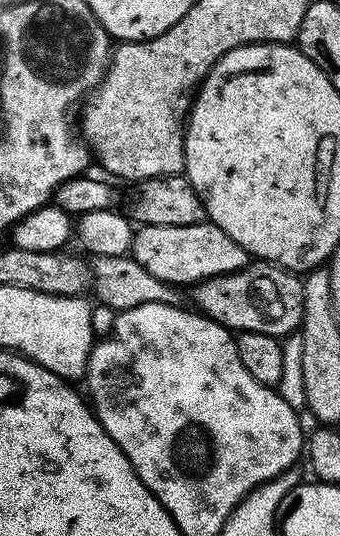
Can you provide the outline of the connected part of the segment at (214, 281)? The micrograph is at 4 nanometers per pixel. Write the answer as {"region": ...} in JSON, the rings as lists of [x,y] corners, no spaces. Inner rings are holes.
{"region":[[[249,263],[235,273],[207,277],[195,286],[195,308],[233,331],[264,333],[284,339],[300,327],[304,283],[293,270],[275,263]],[[256,264],[256,265],[255,265]]]}

